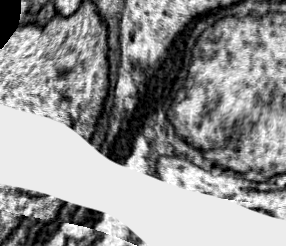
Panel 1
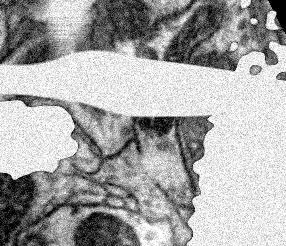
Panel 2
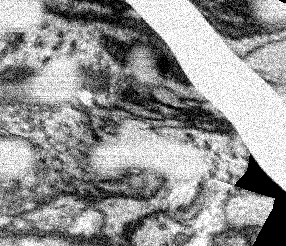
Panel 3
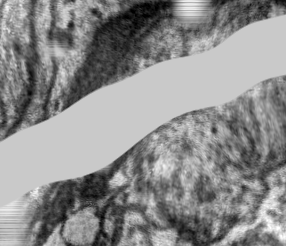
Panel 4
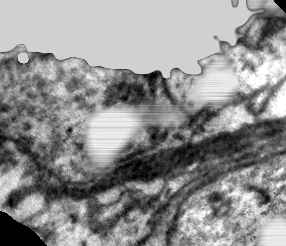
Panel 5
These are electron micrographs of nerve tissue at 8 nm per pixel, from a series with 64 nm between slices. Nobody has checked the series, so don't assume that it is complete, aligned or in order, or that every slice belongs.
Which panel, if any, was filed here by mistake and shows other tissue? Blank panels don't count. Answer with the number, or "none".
2

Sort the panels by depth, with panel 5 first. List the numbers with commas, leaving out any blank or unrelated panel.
5, 1, 4, 3

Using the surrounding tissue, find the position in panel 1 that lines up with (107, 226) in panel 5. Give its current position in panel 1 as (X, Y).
(151, 3)

